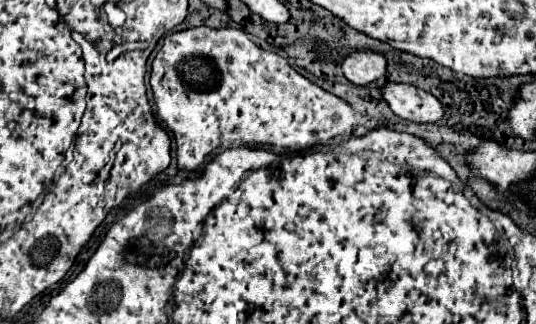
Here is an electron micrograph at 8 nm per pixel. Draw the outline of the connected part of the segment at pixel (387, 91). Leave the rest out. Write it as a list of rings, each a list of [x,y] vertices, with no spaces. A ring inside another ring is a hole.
[[[387,82],[383,86],[383,98],[399,118],[417,124],[433,124],[445,114],[443,104],[431,92],[425,92],[411,84]]]

